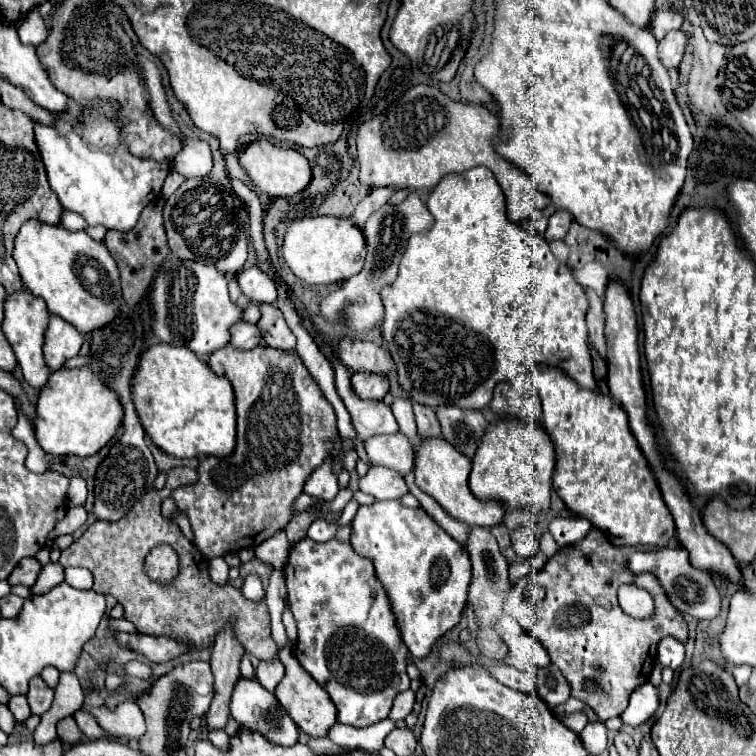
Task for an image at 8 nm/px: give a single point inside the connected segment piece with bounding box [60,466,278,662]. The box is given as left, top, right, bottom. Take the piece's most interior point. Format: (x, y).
(191, 608)

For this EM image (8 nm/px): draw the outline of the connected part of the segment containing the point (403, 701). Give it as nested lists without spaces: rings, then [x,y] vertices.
[[[404,690],[400,692],[394,699],[390,718],[392,720],[404,720],[410,712],[412,712],[412,704],[414,704],[414,692],[412,690]]]

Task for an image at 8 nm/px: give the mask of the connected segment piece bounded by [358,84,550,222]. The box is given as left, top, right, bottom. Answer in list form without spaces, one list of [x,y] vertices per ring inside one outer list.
[[[418,84],[410,88],[402,98],[392,102],[382,114],[364,122],[358,130],[358,158],[360,158],[360,180],[366,186],[396,186],[412,190],[432,190],[446,174],[462,174],[476,166],[486,166],[492,170],[506,196],[506,214],[512,222],[530,218],[536,210],[542,210],[550,200],[532,188],[532,180],[512,166],[508,160],[498,156],[492,148],[492,136],[498,132],[498,118],[482,104],[460,104],[448,98],[442,90],[430,84]]]

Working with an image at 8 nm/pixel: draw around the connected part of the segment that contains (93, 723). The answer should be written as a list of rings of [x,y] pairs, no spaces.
[[[78,710],[78,712],[74,714],[74,718],[76,718],[80,730],[86,734],[86,738],[102,738],[102,736],[104,736],[104,730],[100,728],[98,720],[96,720],[92,714]]]

